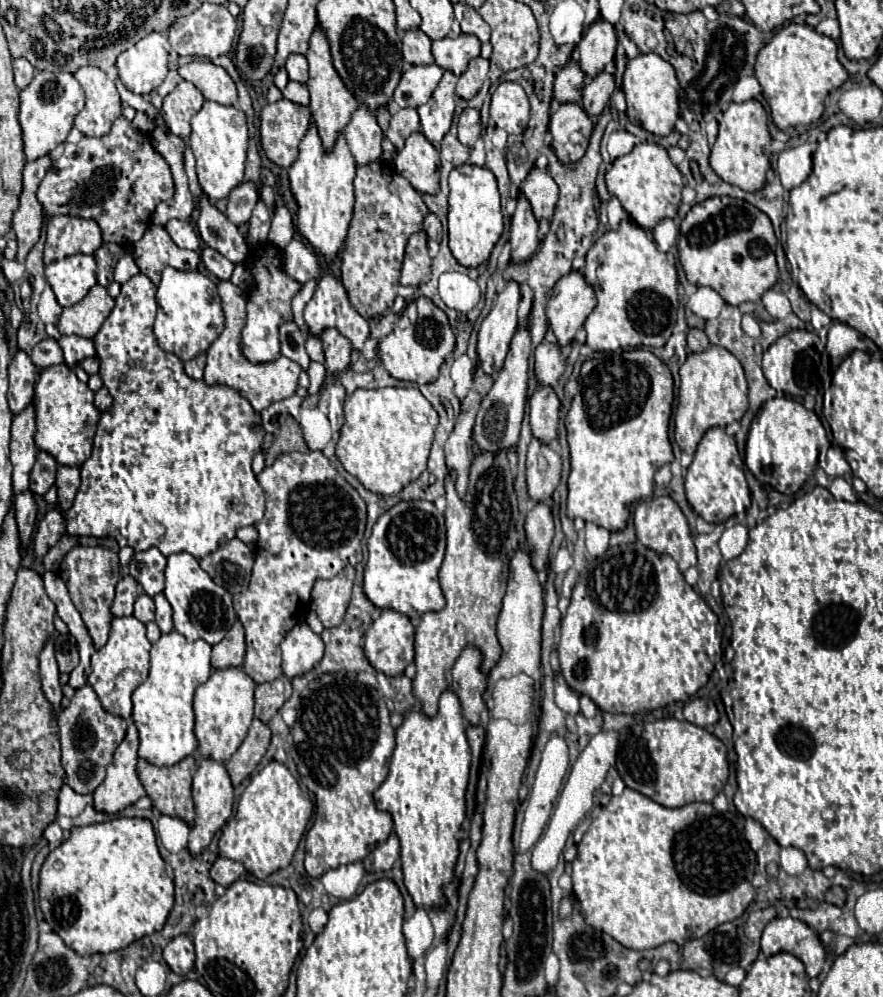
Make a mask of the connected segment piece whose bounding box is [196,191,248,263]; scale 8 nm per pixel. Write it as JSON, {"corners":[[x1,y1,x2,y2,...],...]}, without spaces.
{"corners":[[204,191,200,195,200,201,196,203,196,209,200,211,196,219,196,229,198,229,202,243,206,247,214,247,232,263,242,263,248,255,248,245,238,233,236,225,230,223,226,215,216,209,214,203,210,203]]}

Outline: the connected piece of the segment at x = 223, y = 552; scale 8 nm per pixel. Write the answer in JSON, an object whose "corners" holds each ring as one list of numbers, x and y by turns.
{"corners":[[238,537,200,559,200,567,212,577,212,581,220,587,226,587,226,591,230,593,246,591,252,565,254,549,242,543]]}

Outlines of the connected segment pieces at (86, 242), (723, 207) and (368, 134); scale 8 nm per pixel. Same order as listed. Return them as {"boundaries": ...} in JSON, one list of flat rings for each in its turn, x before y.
{"boundaries":[[[56,215,50,217,46,231,44,265,74,253,94,253,102,245,102,233,94,219]],[[712,197,694,205,680,225,678,253,680,253,680,263,686,271,688,281,694,285,712,287,730,305,760,301,762,293,776,283,778,265,776,265,774,247,776,247,776,235,768,215,756,209,754,205,734,197]],[[360,105,354,111,350,123,344,129,344,137,356,159,356,165,368,165,368,163,380,159,382,129,376,121,374,111,370,111,366,105]]]}

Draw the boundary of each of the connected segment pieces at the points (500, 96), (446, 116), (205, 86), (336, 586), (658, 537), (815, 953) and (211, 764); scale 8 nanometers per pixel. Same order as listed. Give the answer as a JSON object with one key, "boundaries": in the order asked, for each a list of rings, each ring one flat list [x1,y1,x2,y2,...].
{"boundaries":[[[502,81,492,93,490,119,496,127,506,129,508,133,522,133,530,119,528,97,518,83]],[[444,71,436,91,428,103,420,105,416,111,420,115,420,131,428,141,440,143,448,133,454,119,454,87,458,77,452,71]],[[196,59,180,65,178,73,182,79,194,83,206,99,222,105,236,105,236,85,222,67]],[[344,567,334,579,318,579,312,587,312,609,324,627,338,627,346,613,354,583,354,567]],[[650,497,636,505,634,511,634,525,636,525,636,537,642,545,656,553,666,553,676,559,680,571,686,571,688,567,696,565,696,547,692,541,692,533,688,527,688,521,674,499,670,497]],[[776,917,764,927,760,951,764,955,776,955,782,951,796,955,804,963,808,977,818,977,826,957,818,933,804,921,792,917]],[[204,757,194,773,194,785,192,785,192,795,194,795,194,805,196,805,196,823,190,833,188,849,192,855,200,855,202,849,206,849,214,837,214,833,228,821,232,815,232,805,234,805,234,787,230,781,230,775,226,771,226,765]]]}

